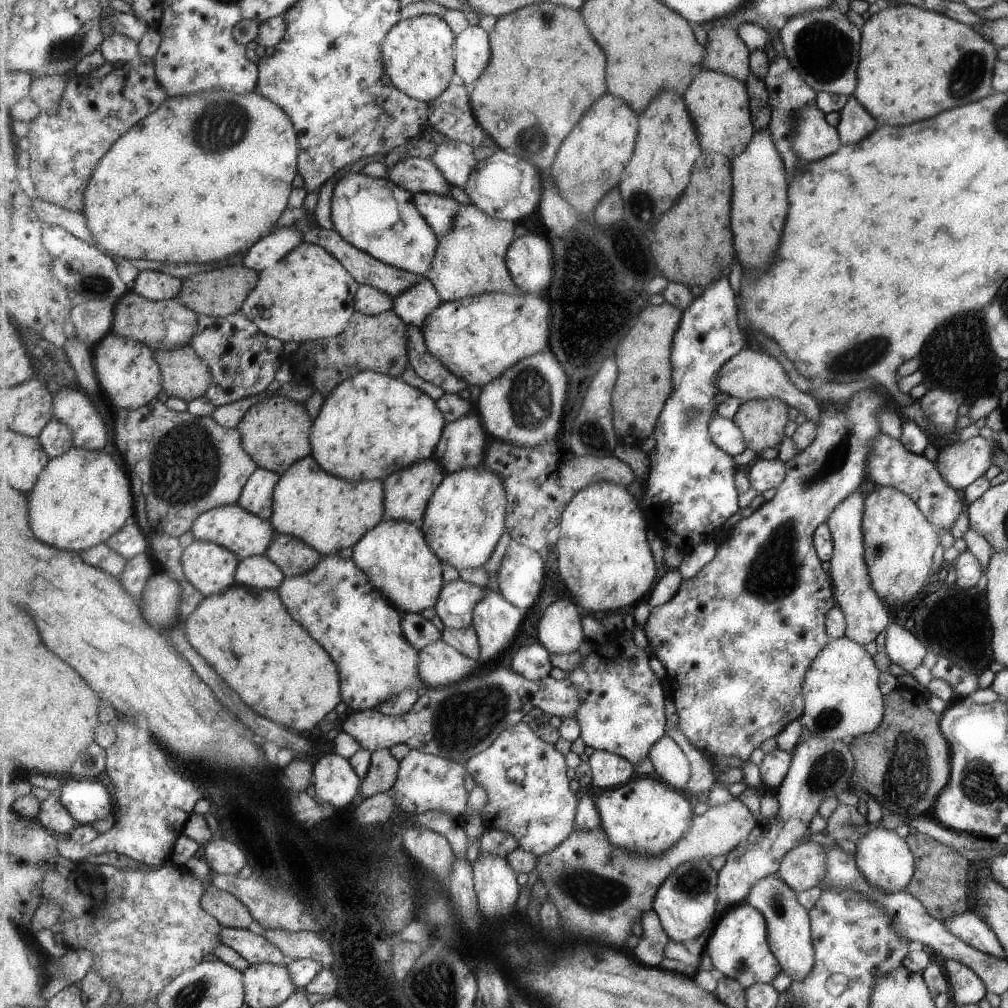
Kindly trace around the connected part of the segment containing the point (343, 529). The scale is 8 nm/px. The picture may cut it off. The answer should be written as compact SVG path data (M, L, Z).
M311 454L298 460L283 474L274 490L274 515L270 521L281 535L291 535L309 543L323 556L334 555L343 548L353 548L372 528L383 522L386 511L386 490L381 479L350 481L333 476Z

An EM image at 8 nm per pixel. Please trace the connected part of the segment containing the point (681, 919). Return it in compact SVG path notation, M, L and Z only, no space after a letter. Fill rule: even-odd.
M697 859L678 866L655 895L653 910L658 912L671 940L684 944L711 931L716 924L718 876L720 873L707 859Z

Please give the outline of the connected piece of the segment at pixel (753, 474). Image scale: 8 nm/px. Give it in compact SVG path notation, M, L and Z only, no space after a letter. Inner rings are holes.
M757 458L750 468L749 480L756 491L765 492L769 488L777 489L788 475L787 462L781 458L761 459Z

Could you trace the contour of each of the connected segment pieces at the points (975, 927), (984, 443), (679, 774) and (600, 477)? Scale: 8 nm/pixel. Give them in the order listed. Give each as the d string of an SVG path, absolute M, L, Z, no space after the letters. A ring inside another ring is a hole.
M972 909L953 915L946 921L939 921L951 934L971 948L995 958L1004 958L1004 950L994 931L977 918Z
M980 435L961 442L952 440L939 446L934 465L942 479L961 493L989 468L993 452L993 442Z
M665 735L655 743L649 758L664 782L678 791L687 792L687 782L691 780L691 762L683 747L673 737Z
M583 456L573 462L561 464L560 485L575 492L583 490L597 481L609 481L628 487L635 482L635 470L629 464L613 456Z

